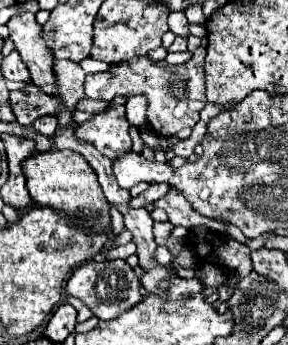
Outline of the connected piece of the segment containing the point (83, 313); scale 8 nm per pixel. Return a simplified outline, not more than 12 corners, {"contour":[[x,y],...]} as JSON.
{"contour":[[69,297],[67,303],[77,309],[77,321],[87,321],[93,313],[79,301]]}

